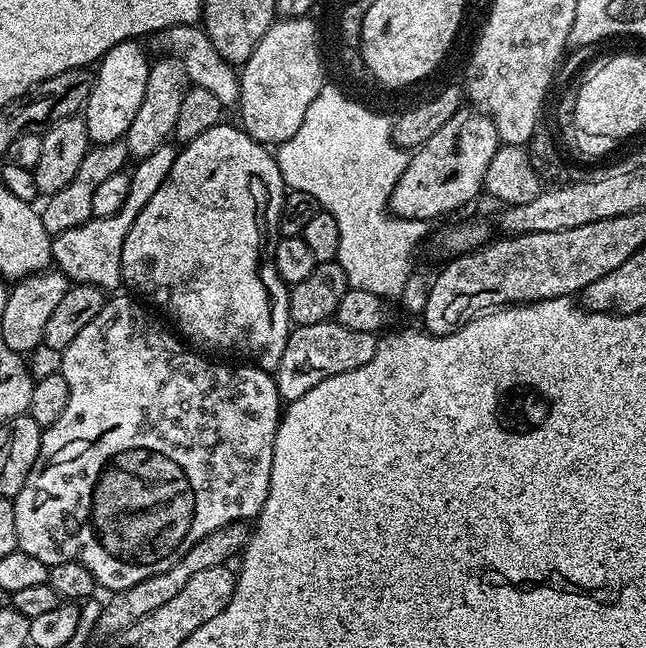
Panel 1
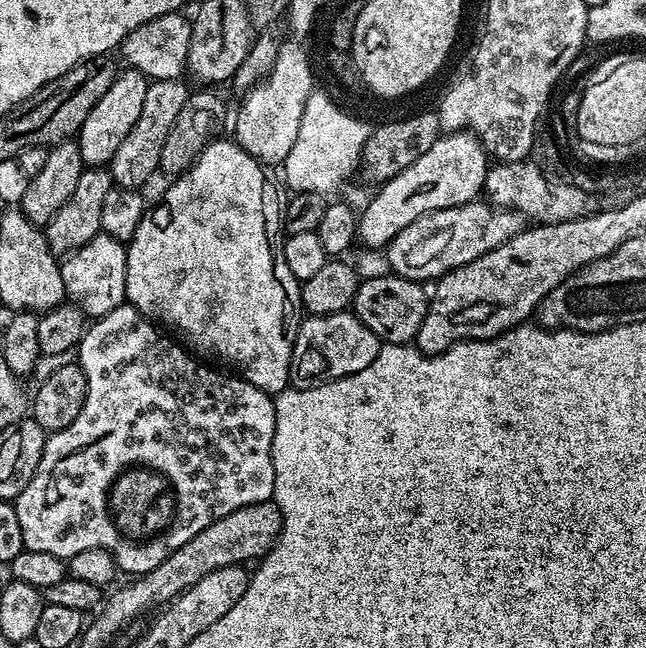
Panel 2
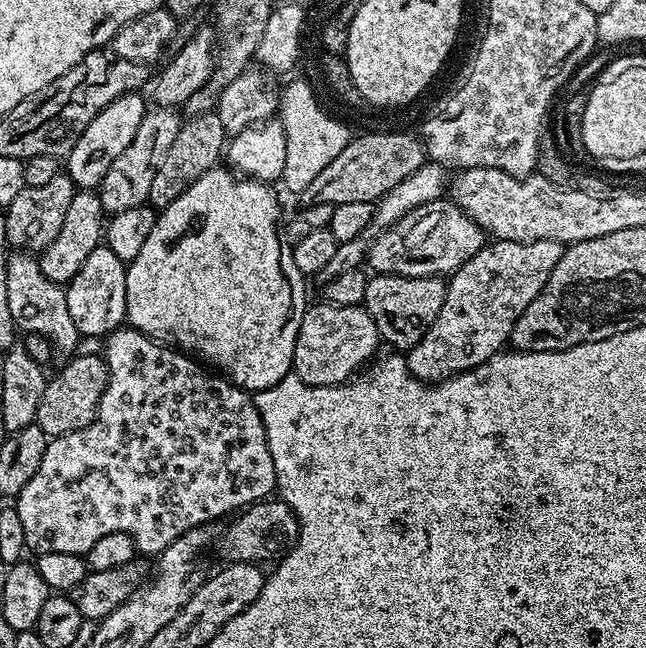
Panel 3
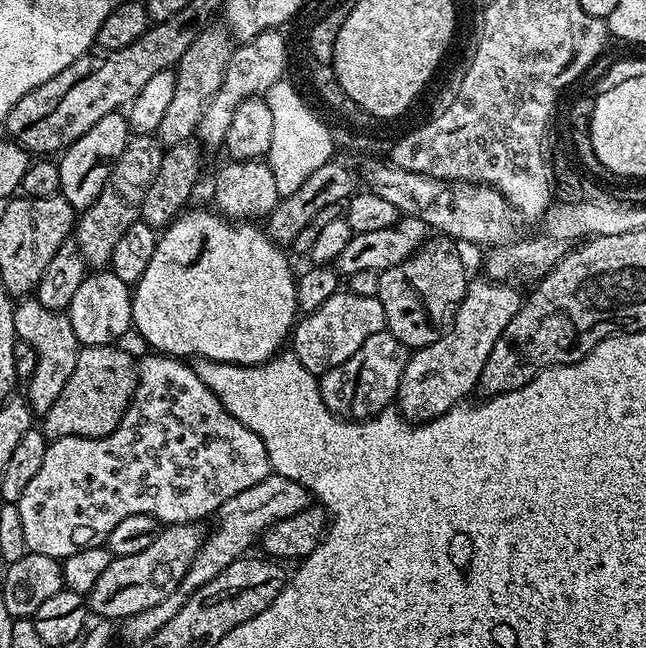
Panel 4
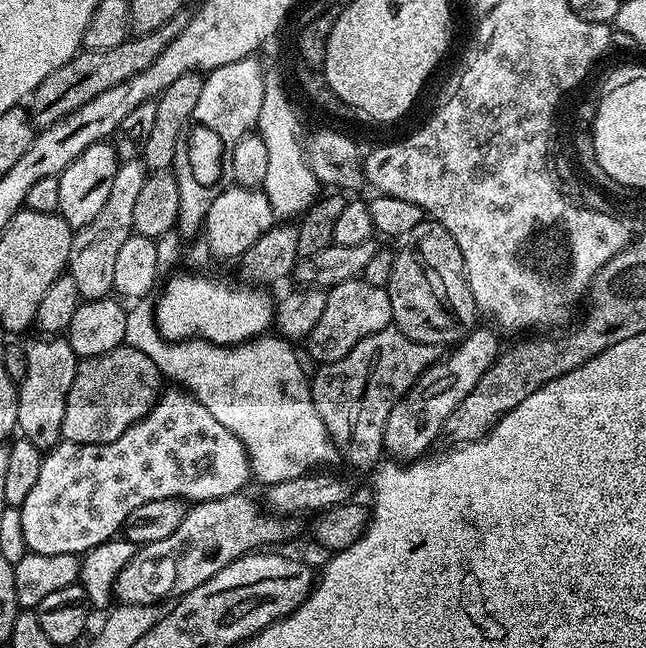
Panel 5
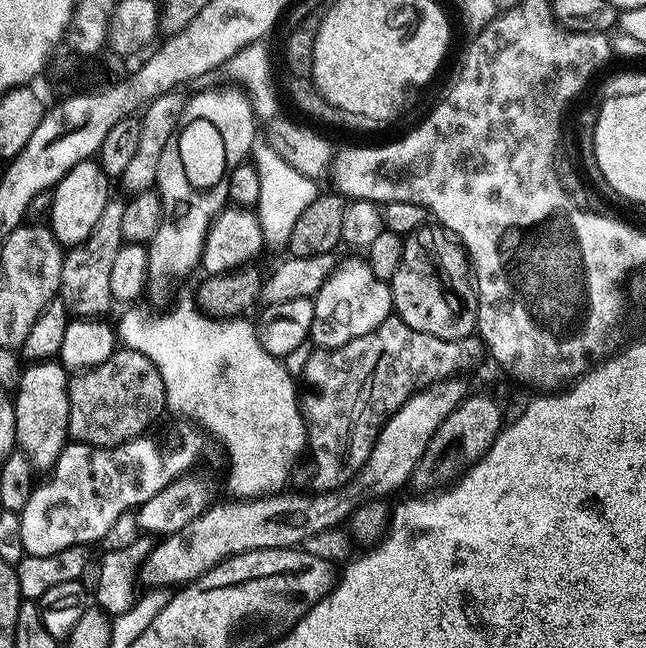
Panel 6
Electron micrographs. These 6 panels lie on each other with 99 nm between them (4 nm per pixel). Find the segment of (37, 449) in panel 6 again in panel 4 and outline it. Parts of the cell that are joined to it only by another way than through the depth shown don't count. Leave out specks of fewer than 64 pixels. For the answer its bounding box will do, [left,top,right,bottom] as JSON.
[14,298,82,414]

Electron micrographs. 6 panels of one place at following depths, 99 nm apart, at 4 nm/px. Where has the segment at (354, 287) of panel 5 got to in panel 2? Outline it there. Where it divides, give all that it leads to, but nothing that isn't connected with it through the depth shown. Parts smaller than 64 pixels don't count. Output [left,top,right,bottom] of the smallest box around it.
[288,310,381,388]

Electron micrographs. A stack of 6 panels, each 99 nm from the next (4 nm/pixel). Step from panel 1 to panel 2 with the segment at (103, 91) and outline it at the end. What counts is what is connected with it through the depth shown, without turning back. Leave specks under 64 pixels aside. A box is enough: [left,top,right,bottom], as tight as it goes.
[78,67,150,168]

